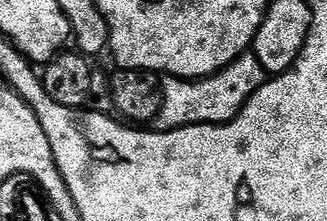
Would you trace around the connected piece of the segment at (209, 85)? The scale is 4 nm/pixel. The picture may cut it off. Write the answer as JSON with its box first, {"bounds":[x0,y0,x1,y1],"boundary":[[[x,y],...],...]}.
{"bounds":[154,51,265,132],"boundary":[[[251,51],[242,53],[222,70],[203,76],[201,80],[183,80],[178,74],[165,75],[162,80],[164,101],[154,121],[155,131],[172,132],[191,124],[229,124],[263,86],[265,79],[262,62],[258,62]]]}

